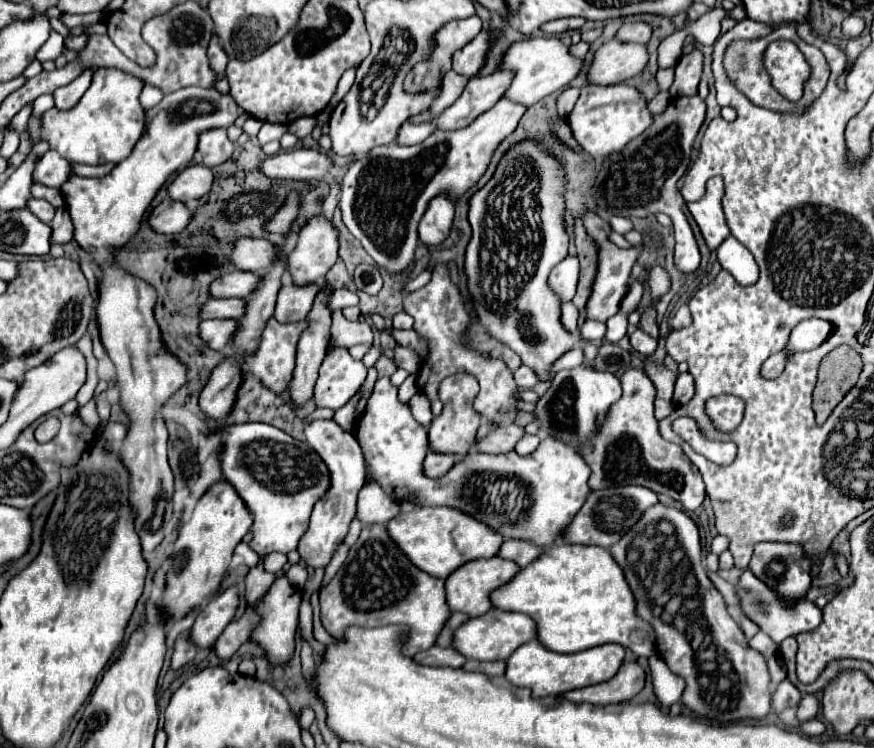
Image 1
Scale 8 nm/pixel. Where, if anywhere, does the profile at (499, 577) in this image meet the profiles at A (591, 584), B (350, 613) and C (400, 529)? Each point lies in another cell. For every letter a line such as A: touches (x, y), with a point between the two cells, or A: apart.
A: touches (501, 586)
B: touches (446, 596)
C: touches (470, 561)

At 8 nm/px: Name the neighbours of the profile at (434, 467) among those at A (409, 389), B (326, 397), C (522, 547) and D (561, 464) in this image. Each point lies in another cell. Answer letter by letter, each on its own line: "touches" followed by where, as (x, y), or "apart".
A: apart
B: apart
C: apart
D: touches (430, 477)

